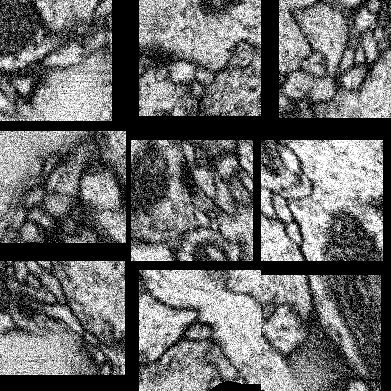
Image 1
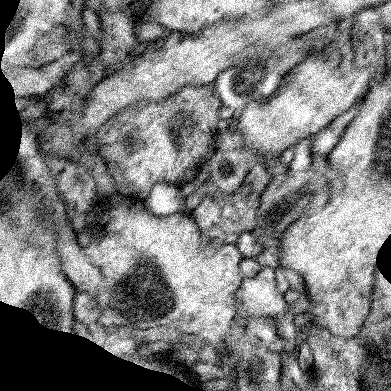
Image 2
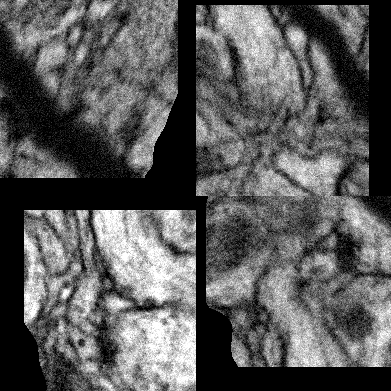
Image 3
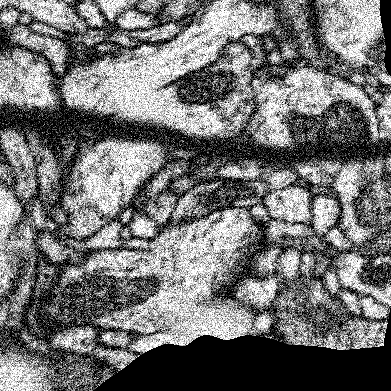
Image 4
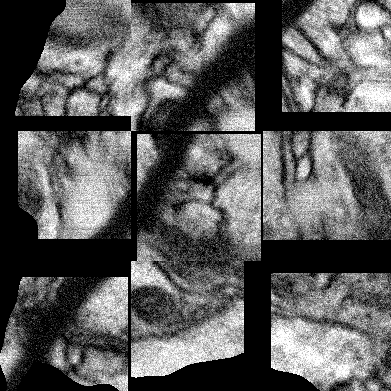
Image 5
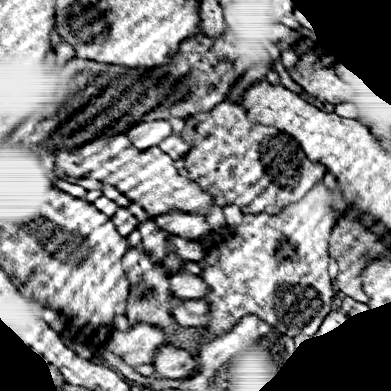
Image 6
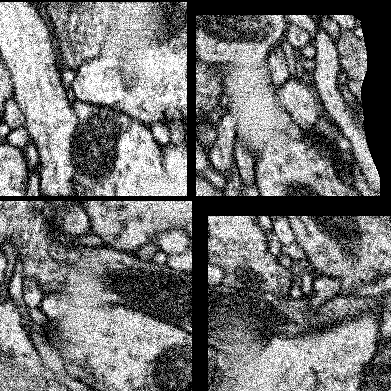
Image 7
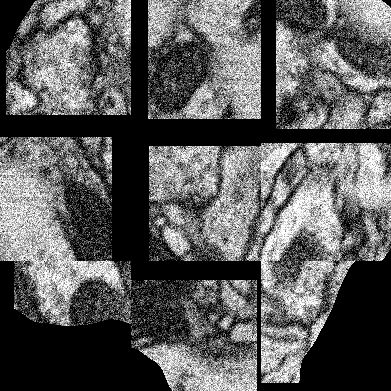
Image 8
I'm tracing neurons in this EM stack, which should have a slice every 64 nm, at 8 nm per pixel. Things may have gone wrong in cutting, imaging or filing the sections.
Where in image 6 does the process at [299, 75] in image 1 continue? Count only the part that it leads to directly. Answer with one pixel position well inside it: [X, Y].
[153, 239]

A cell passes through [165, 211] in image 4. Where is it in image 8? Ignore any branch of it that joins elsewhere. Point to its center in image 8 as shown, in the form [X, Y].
[266, 219]

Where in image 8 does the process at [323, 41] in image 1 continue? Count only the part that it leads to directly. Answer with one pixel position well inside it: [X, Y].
[373, 169]

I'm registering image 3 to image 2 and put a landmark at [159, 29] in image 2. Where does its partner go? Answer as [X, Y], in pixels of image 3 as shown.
[121, 306]

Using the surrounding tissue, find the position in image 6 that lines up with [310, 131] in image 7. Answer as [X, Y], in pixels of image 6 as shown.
[104, 336]

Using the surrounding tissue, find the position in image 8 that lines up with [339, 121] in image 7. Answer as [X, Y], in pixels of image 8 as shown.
[384, 219]

